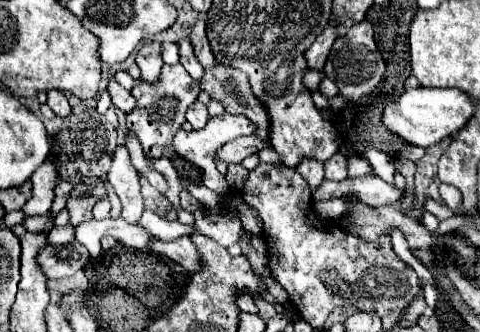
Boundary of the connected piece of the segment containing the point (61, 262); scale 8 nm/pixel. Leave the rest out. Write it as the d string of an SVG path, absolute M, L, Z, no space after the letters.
M72 241L68 245L46 245L40 249L36 261L46 273L46 279L62 279L80 271L90 259L84 245Z

